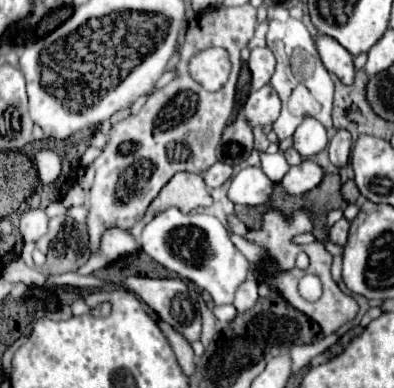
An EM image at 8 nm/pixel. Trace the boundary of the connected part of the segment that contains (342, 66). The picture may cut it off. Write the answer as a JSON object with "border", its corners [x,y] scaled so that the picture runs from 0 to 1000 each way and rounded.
{"border":[[[805,88],[799,119],[805,119],[805,134],[810,134],[825,175],[840,191],[850,191],[871,216],[891,216],[896,196],[901,196],[896,144],[850,98],[825,93],[825,88]]]}

